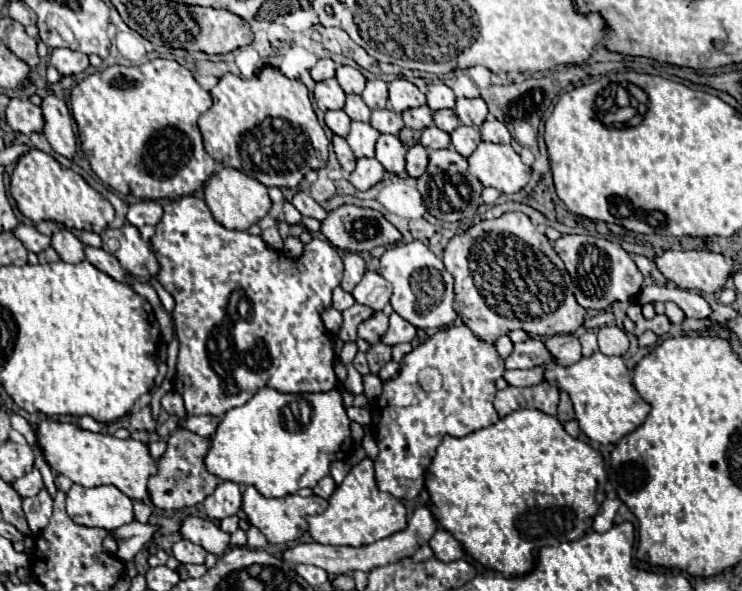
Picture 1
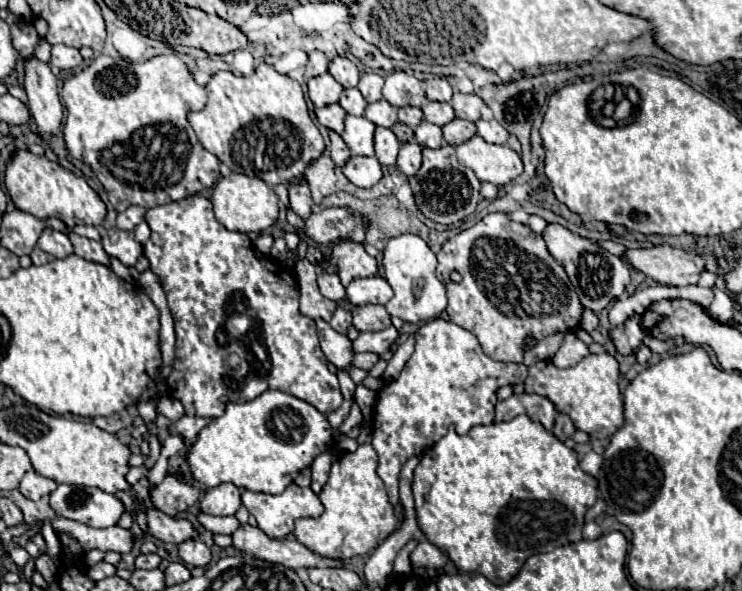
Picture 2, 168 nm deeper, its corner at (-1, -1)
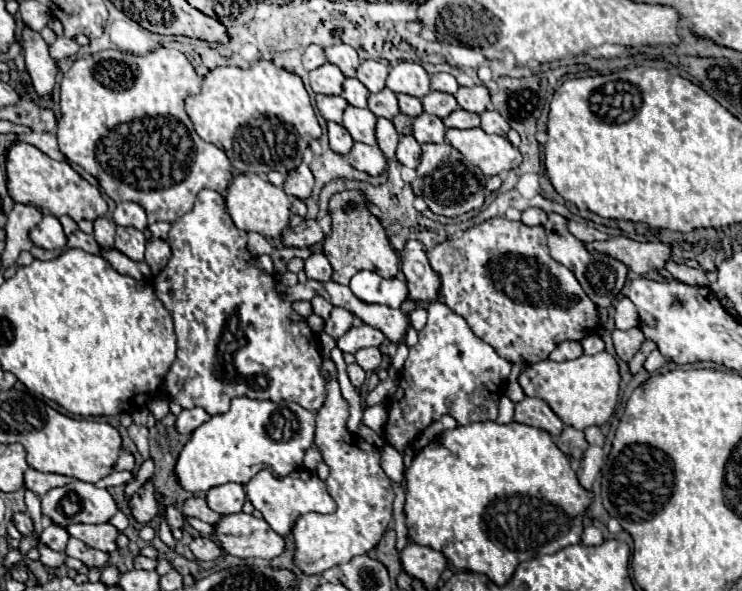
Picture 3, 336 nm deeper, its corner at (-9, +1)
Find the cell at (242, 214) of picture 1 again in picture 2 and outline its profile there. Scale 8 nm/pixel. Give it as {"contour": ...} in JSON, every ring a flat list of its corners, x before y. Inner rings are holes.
{"contour":[[230,173,222,177,212,191,212,205,216,219,228,229,238,233,262,233,272,227,278,219,278,195,258,177,248,177,242,173]]}

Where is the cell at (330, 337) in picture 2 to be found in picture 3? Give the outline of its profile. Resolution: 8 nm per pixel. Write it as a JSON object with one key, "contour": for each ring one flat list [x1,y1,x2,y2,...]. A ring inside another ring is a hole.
{"contour":[[314,297,314,299,312,299,312,307,314,307,314,313,316,313,316,315,320,315,324,321,328,321,328,317,330,317,330,313,332,313,332,305,330,305,326,299]]}

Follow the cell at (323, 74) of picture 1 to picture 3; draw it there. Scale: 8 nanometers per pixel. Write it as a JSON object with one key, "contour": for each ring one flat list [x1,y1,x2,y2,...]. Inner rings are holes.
{"contour":[[310,45,310,47,306,49,306,53,304,53,302,61,304,61,304,67,306,67,308,71,318,69,320,65,324,65,324,63,326,63,324,49,322,49,322,47,318,47,318,45]]}

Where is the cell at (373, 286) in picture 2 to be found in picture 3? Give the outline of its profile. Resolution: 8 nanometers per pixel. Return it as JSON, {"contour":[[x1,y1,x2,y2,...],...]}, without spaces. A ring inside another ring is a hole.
{"contour":[[358,271,350,281,352,293,364,303,380,303,398,309,406,295,406,283,400,279,384,279,374,271]]}

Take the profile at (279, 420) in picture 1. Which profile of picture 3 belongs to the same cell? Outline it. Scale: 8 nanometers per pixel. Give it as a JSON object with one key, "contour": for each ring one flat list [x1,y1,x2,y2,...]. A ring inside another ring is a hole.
{"contour":[[234,397,228,413,212,417,192,433,178,457,176,475,180,485,192,493,228,481,246,485,262,469,268,469,274,477,286,477,304,465,304,453,314,443,314,433,316,415,298,403]]}

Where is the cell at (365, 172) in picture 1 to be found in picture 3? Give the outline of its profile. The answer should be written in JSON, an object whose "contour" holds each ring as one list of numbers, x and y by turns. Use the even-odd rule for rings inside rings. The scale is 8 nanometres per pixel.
{"contour":[[354,143,352,151,346,159,354,169,364,171,372,177,382,175,386,171,386,157,378,147,370,147,370,145,364,145,364,143]]}

